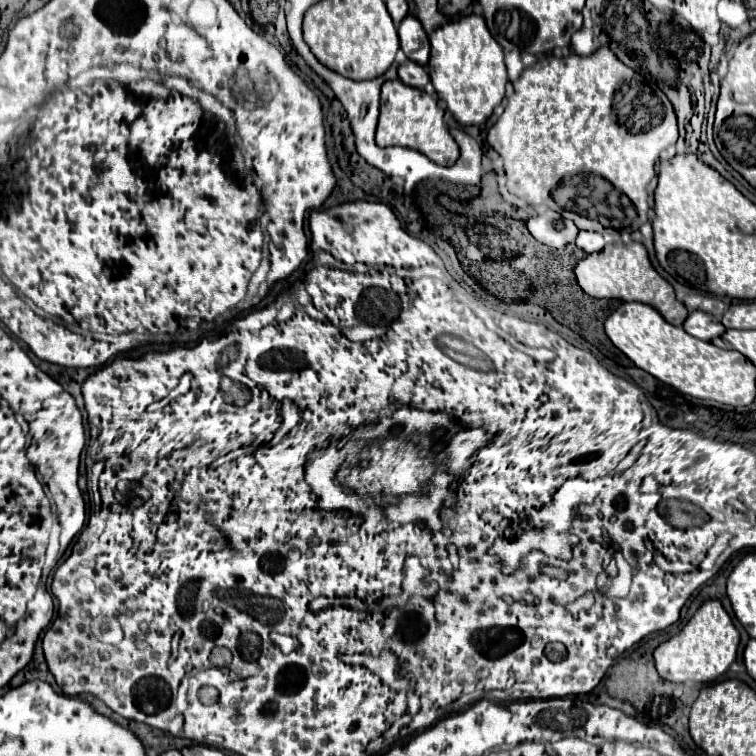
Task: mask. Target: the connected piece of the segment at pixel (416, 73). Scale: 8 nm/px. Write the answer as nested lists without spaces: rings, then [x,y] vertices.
[[[404,60],[400,66],[398,66],[398,78],[408,84],[408,86],[414,86],[414,88],[424,88],[430,78],[428,78],[428,70],[412,60]]]

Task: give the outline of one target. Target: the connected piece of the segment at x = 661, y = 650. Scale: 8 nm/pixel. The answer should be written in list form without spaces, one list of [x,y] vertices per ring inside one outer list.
[[[708,600],[698,608],[698,612],[676,636],[662,642],[654,650],[656,670],[664,680],[670,682],[716,682],[716,678],[722,676],[728,666],[736,660],[738,642],[740,634],[734,628],[728,612],[722,608],[720,600]]]

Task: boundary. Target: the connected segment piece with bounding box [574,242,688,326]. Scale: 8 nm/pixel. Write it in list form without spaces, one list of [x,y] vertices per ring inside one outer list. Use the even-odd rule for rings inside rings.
[[[612,242],[606,244],[600,252],[594,252],[580,260],[574,268],[576,280],[580,288],[592,296],[592,298],[616,298],[626,302],[644,302],[652,308],[656,308],[666,322],[672,326],[682,326],[688,310],[684,304],[680,304],[674,296],[674,288],[654,270],[654,266],[648,260],[648,252],[640,242]]]

